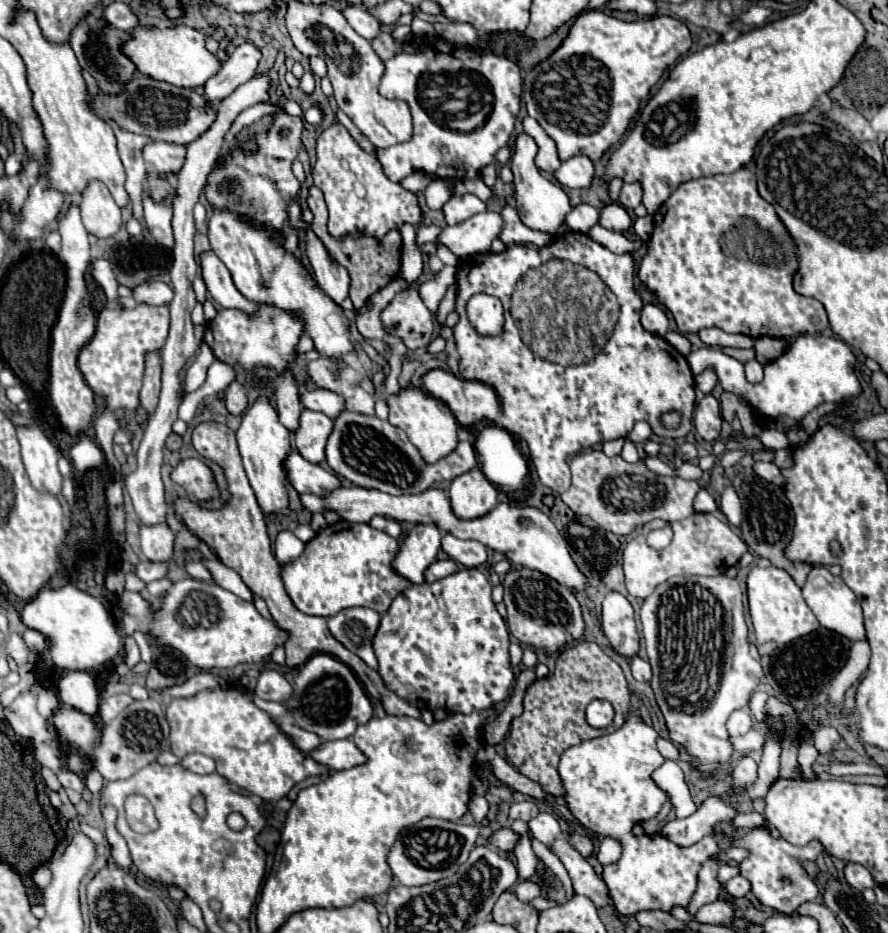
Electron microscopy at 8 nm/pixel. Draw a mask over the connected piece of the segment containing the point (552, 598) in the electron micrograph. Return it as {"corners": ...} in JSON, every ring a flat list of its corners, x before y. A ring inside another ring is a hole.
{"corners":[[528,568,510,570,502,582,504,604,506,604,506,624,508,632,526,646,542,648,546,654,560,652,566,644,580,640,584,634,584,618,576,596,556,580]]}

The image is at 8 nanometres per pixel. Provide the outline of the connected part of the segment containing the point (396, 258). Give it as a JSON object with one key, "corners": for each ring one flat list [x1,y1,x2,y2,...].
{"corners":[[310,186,310,194,308,194,308,208,314,212,314,222,312,222,312,230,316,232,316,236,324,242,324,246,328,248,330,256,342,264,352,278,352,286,350,286,350,298,354,302,354,312,360,310,364,306,364,302,378,292,382,286,386,286,390,280,396,278,398,270,400,270,400,250,402,250,402,236,398,230,390,230,384,238,372,238,372,236,360,236,360,238,352,238,350,234,344,238,332,238,328,234,328,210,326,210,326,202,322,196,322,190,316,186]]}

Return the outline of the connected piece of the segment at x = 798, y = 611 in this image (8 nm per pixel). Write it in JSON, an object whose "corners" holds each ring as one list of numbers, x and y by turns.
{"corners":[[754,566,748,574,748,602,750,602,750,616,756,630,756,638,760,644,774,640,778,644,788,644,804,634,810,634,812,630,818,630,820,624,812,610,806,606,800,588,794,584,788,572,768,566,758,568]]}

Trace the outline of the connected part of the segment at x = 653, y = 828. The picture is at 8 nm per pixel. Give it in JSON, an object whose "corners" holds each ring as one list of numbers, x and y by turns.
{"corners":[[667,795,667,800,664,802,662,810,660,810,652,820,644,820,642,822,642,826,646,828,646,832,648,832,648,834,658,834,658,832,660,832,660,826,662,826,662,822,666,820,666,814,668,814,668,810,670,810,670,808,672,808,672,804,669,796]]}

